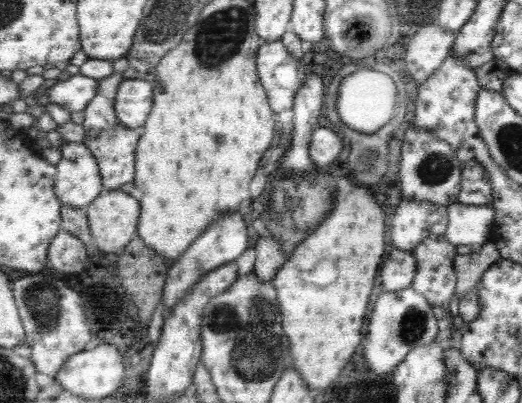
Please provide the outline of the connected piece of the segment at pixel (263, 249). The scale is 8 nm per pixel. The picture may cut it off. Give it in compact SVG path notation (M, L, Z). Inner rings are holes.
M258 235L254 250L256 250L256 262L253 272L256 278L266 284L272 284L276 270L288 257L282 249L282 241L278 241L278 237L272 235Z

